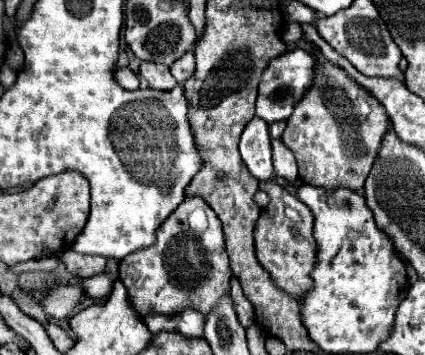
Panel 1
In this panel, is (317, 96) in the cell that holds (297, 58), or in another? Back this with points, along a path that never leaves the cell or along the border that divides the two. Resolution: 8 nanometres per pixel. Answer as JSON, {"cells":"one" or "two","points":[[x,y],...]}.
{"cells":"two","points":[[287,120],[294,110],[294,105],[301,101],[304,95],[313,87],[318,66],[318,55]]}

